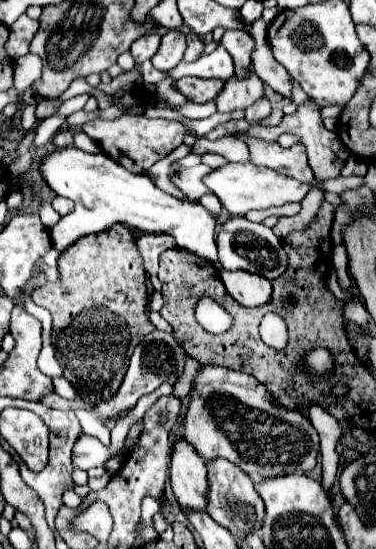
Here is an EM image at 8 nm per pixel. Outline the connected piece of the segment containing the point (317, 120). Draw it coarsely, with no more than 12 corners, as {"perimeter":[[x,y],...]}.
{"perimeter":[[313,98],[279,126],[254,126],[243,134],[277,140],[289,132],[307,146],[315,178],[337,178],[341,140],[321,122]]}

